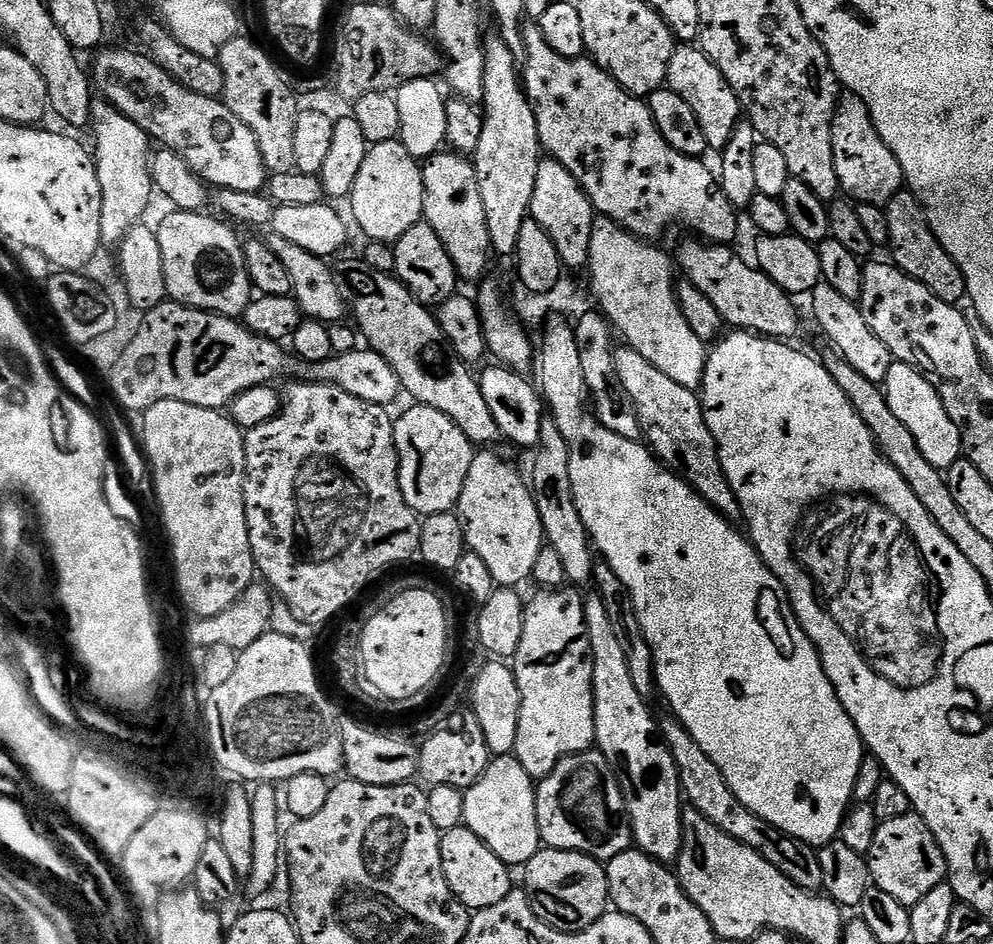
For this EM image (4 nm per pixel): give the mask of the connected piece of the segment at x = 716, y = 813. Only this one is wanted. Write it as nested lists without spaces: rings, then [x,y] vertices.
[[[665,714],[663,717],[661,715],[658,727],[664,738],[664,744],[670,750],[670,754],[678,766],[680,790],[686,797],[687,803],[696,808],[698,814],[705,816],[714,826],[718,826],[718,830],[730,834],[730,838],[734,838],[738,842],[750,846],[750,850],[762,854],[762,858],[766,858],[766,862],[770,862],[770,866],[782,870],[782,874],[786,874],[786,878],[790,878],[790,882],[794,882],[799,888],[804,888],[808,892],[819,893],[824,887],[819,851],[812,845],[778,830],[770,822],[758,818],[758,814],[754,814],[749,808],[742,806],[742,802],[738,802],[734,790],[730,790],[726,778],[722,778],[722,770],[718,770],[718,766],[714,766],[714,762],[710,762],[710,758],[706,758],[702,746],[698,746],[698,742],[694,742],[690,730],[686,730],[686,726],[682,726],[682,722],[675,716]]]

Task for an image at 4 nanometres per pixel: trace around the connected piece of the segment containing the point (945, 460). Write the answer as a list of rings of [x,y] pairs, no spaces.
[[[894,362],[890,366],[890,374],[886,374],[882,387],[888,403],[887,408],[894,410],[898,422],[902,422],[902,426],[906,426],[910,434],[914,434],[914,442],[918,442],[918,450],[922,450],[930,466],[946,470],[962,458],[964,451],[962,429],[954,426],[950,414],[946,414],[946,406],[942,406],[938,390],[934,390],[934,386],[921,372]]]

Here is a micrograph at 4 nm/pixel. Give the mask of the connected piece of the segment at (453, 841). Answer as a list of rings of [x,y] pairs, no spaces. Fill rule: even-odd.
[[[463,826],[443,833],[440,838],[440,849],[442,850],[442,874],[446,874],[446,882],[450,882],[450,890],[458,898],[458,902],[462,902],[465,908],[473,913],[486,910],[490,906],[502,902],[502,898],[506,898],[506,894],[514,891],[512,884],[512,876],[509,865],[502,862],[502,858],[498,858],[498,854],[494,854],[494,850],[490,850],[490,846],[486,846],[486,842],[482,842],[482,838],[478,838],[478,834],[474,834],[470,829]]]

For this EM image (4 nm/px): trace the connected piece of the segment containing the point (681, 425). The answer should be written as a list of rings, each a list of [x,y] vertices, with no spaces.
[[[627,346],[614,352],[618,387],[634,402],[640,435],[646,441],[657,460],[687,482],[707,504],[730,523],[739,525],[744,519],[742,506],[720,465],[720,451],[710,434],[710,426],[704,424],[704,405],[693,389],[678,386],[674,378],[662,374],[638,350]]]

